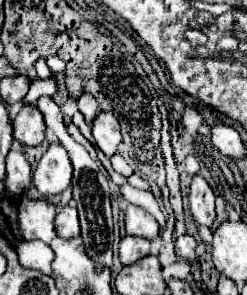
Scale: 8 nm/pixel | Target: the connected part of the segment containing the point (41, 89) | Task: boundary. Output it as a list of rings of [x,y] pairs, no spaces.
[[[39,79],[39,81],[31,83],[31,89],[29,89],[29,93],[27,93],[27,97],[25,97],[23,103],[35,103],[41,95],[49,95],[49,97],[53,97],[55,91],[57,91],[57,83],[53,83],[51,79],[49,79],[49,81]]]

